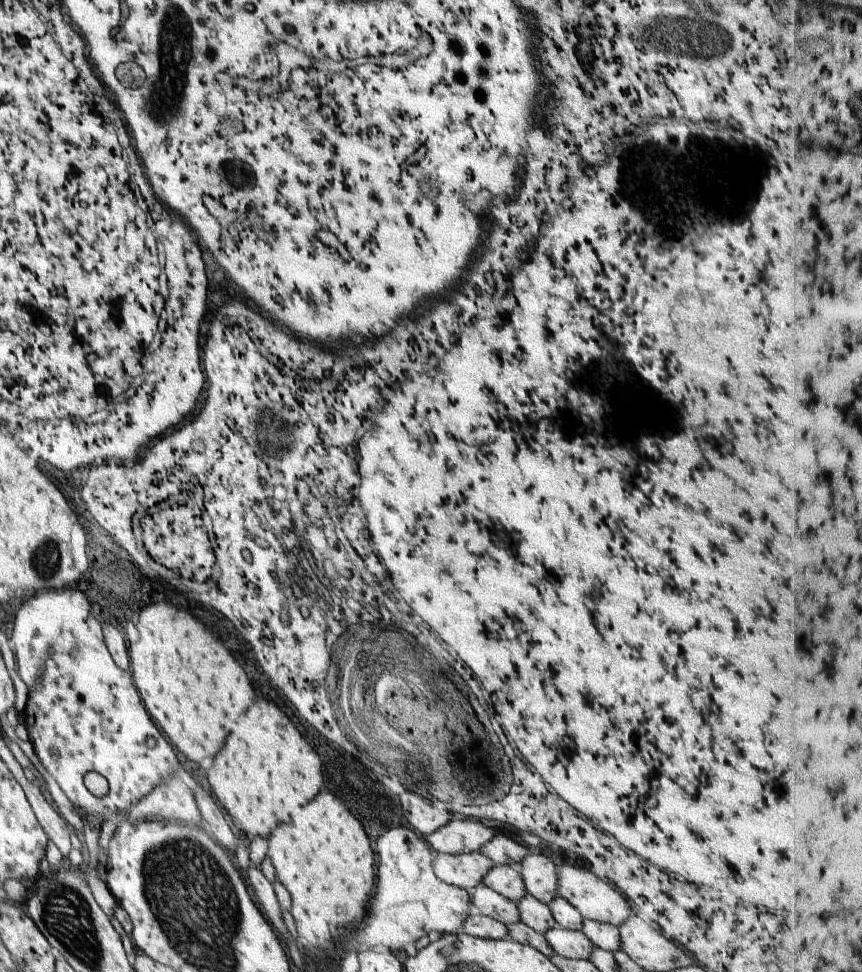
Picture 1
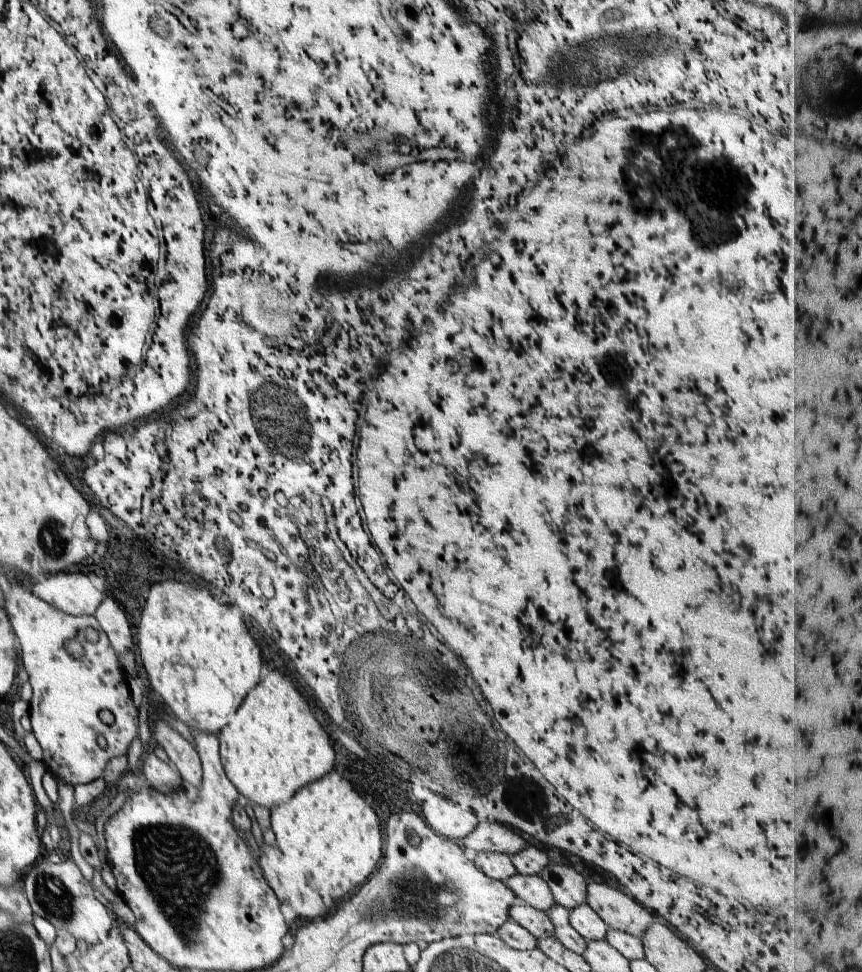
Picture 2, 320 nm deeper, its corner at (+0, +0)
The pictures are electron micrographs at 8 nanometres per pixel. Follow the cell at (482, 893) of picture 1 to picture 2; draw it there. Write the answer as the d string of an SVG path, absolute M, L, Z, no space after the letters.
M518 902L510 907L509 913L512 920L526 928L537 939L545 939L555 934L550 917L540 909Z

